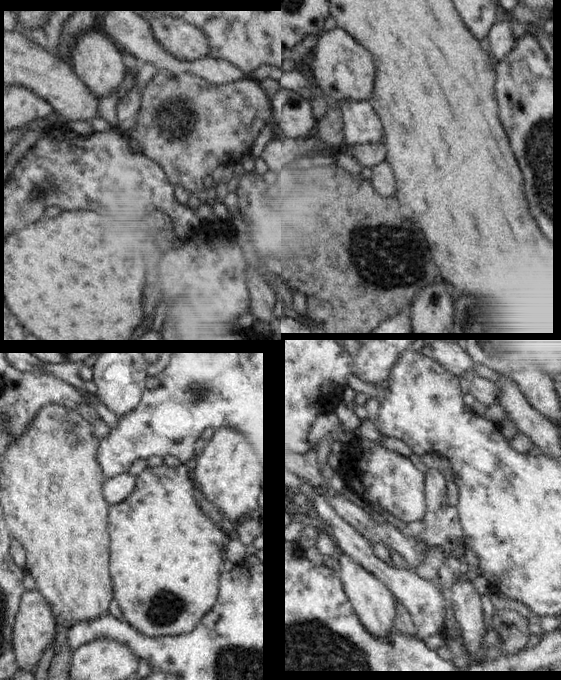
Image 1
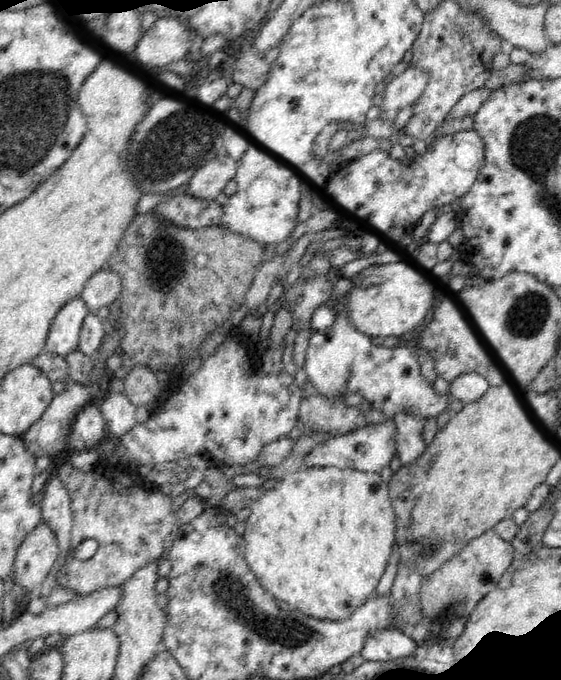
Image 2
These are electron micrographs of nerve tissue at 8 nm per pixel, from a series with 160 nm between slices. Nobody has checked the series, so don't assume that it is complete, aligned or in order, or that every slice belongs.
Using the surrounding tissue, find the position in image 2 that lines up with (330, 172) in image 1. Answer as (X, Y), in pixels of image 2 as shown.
(117, 354)

